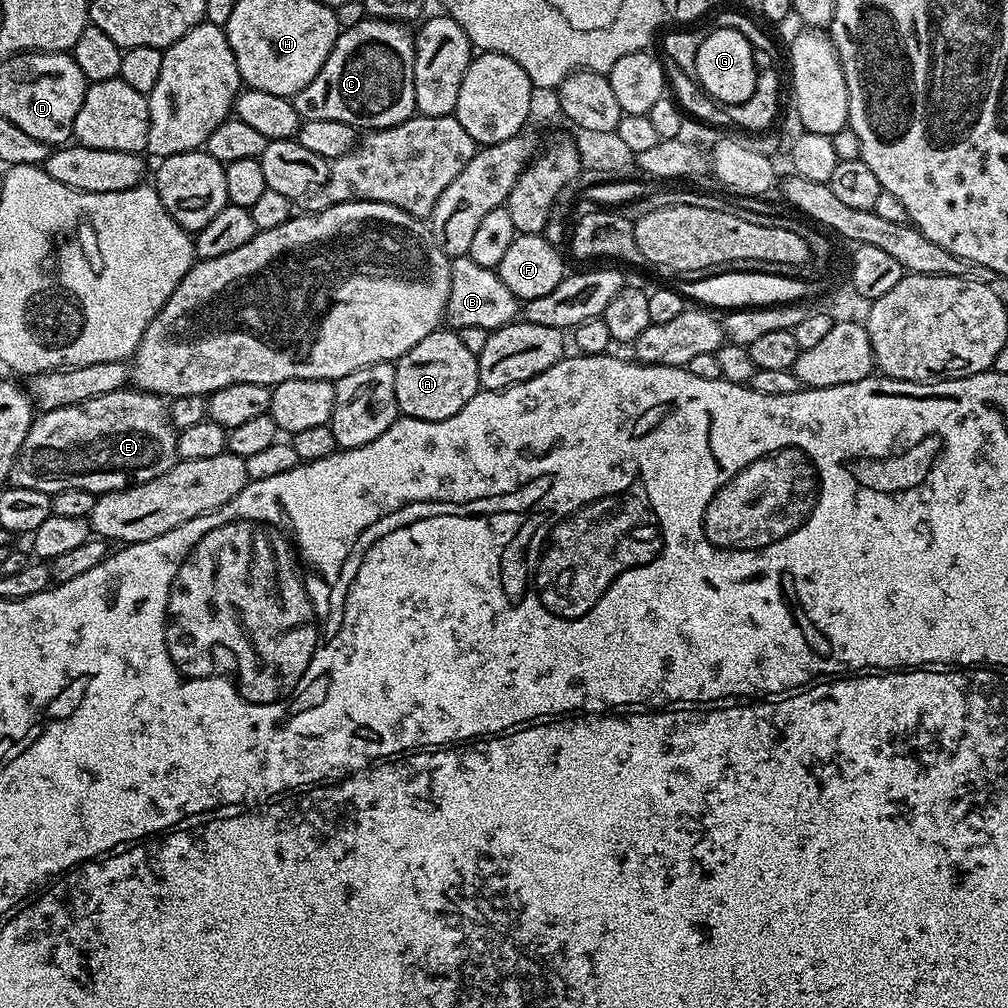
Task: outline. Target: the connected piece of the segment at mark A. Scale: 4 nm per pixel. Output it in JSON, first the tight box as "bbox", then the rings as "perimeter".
{"bbox":[394,330,481,420],"perimeter":[[[437,330],[432,332],[418,346],[411,348],[405,356],[395,361],[394,394],[396,407],[403,415],[412,416],[415,420],[441,420],[450,418],[470,402],[476,393],[481,391],[480,375],[478,374],[477,355],[466,350],[457,333],[452,330]]]}

